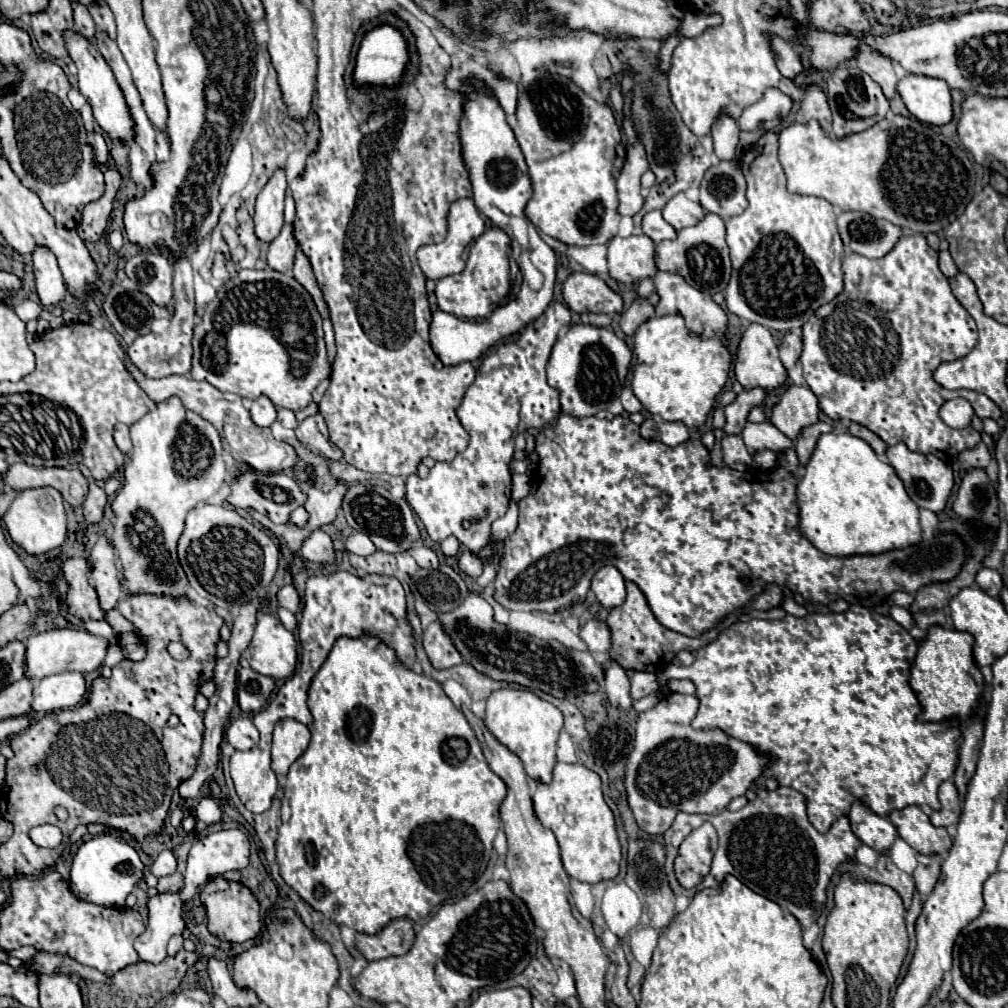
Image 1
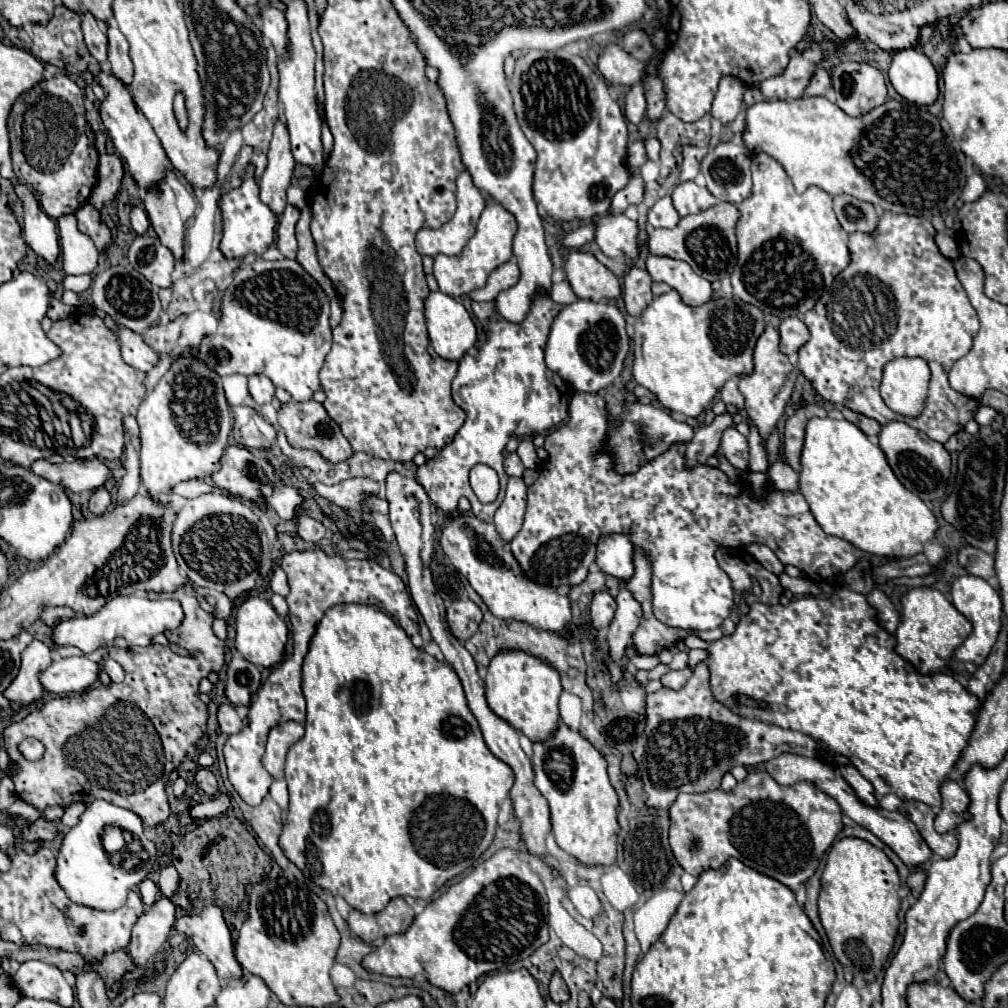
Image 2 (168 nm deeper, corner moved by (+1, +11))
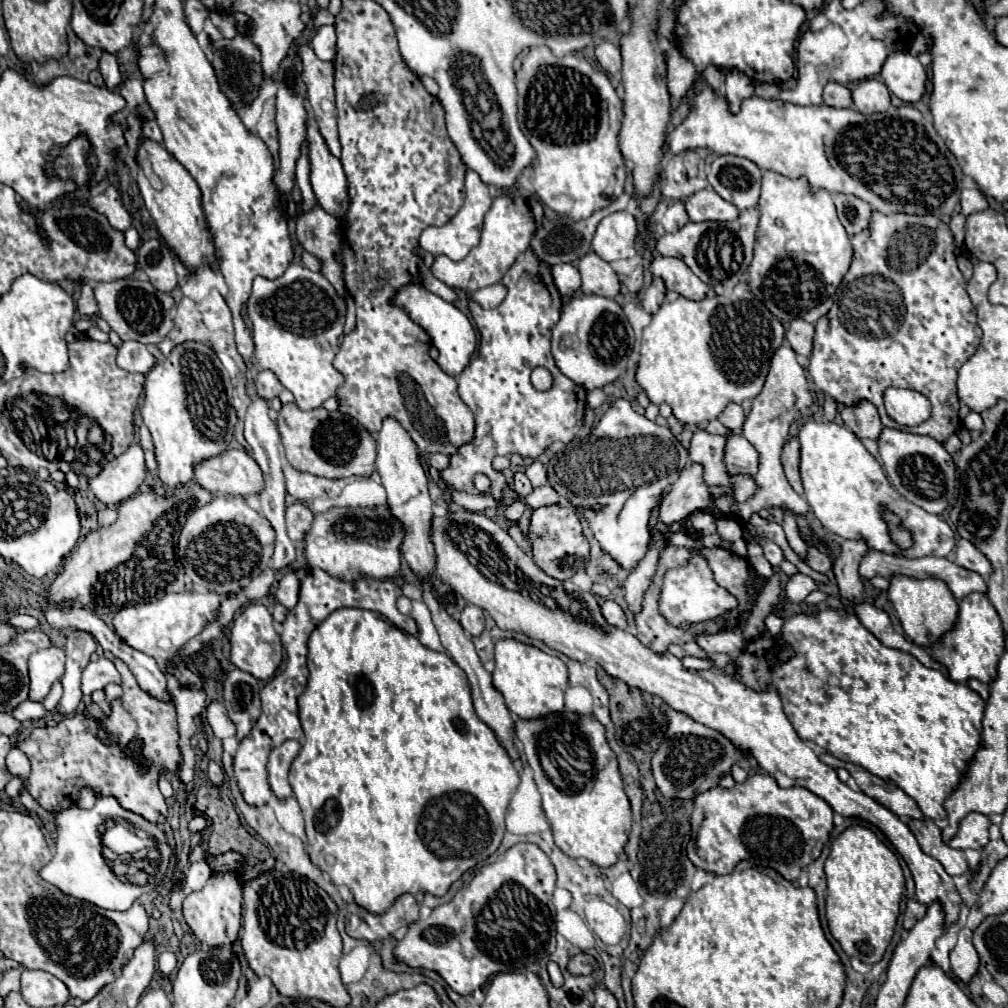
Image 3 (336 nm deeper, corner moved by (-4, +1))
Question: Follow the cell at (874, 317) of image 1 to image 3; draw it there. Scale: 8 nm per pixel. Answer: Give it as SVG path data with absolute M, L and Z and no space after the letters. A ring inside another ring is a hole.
M872 210L868 230L852 236L852 266L846 272L842 284L834 294L834 306L820 318L814 334L814 350L810 356L808 372L814 384L832 396L838 404L854 404L858 400L870 400L876 404L882 424L888 428L902 428L898 422L888 418L882 406L882 392L888 386L910 388L924 394L932 404L932 414L920 426L908 428L914 434L932 436L938 442L960 428L958 420L958 396L956 396L956 376L958 368L976 352L980 344L982 330L976 322L974 306L968 298L964 278L956 262L956 242L950 226L932 214L912 216L912 214L880 214ZM916 246L934 246L924 262L916 266Z

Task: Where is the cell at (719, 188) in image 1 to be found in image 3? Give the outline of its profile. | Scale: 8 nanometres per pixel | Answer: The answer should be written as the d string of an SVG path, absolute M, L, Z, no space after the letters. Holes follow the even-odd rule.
M718 156L708 170L708 182L714 190L740 210L758 204L760 180L762 170L752 160L740 156Z

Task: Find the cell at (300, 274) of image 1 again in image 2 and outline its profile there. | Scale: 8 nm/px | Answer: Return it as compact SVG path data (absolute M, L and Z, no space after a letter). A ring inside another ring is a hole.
M305 206L301 210L299 222L297 222L297 242L299 242L299 252L297 252L297 262L317 280L317 284L323 288L323 292L327 292L327 298L331 302L331 316L329 316L329 324L335 328L341 322L341 302L339 296L331 284L331 280L323 274L319 262L317 262L317 254L315 254L315 242L313 236L309 232L309 224L311 224L311 210L309 206Z

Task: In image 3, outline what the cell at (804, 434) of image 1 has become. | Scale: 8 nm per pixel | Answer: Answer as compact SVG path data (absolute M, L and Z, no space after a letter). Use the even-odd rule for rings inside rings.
M794 436L790 442L786 442L786 446L782 450L782 468L784 468L786 480L790 482L790 486L800 496L804 496L802 480L800 480L800 472L798 472L798 464L800 464L800 444L798 444L798 438Z

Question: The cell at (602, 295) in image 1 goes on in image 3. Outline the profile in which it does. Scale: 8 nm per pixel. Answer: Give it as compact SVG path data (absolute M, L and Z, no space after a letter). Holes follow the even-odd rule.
M588 252L578 270L582 274L582 292L584 294L598 294L606 298L614 298L620 292L620 280L610 268L606 260L602 260L596 252Z

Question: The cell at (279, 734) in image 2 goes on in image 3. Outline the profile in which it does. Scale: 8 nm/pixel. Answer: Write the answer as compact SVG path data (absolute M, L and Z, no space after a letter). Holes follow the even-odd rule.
M286 740L282 746L274 748L270 752L268 760L268 782L276 798L288 798L292 796L292 788L288 784L288 770L292 760L296 758L300 750L300 744L296 740Z

